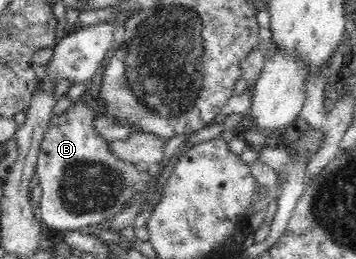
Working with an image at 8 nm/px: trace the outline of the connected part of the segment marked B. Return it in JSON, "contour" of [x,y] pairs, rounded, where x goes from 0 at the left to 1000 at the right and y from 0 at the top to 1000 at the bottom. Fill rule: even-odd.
{"contour":[[[228,390],[205,398],[169,444],[146,444],[129,521],[112,552],[93,703],[107,699],[121,749],[101,807],[110,849],[124,853],[143,884],[230,892],[247,869],[287,861],[343,819],[354,784],[419,714],[416,649],[393,649],[404,637],[343,622],[343,610],[323,598],[309,575],[306,548],[287,537],[267,502],[261,486],[267,452],[267,432],[247,398]]]}

